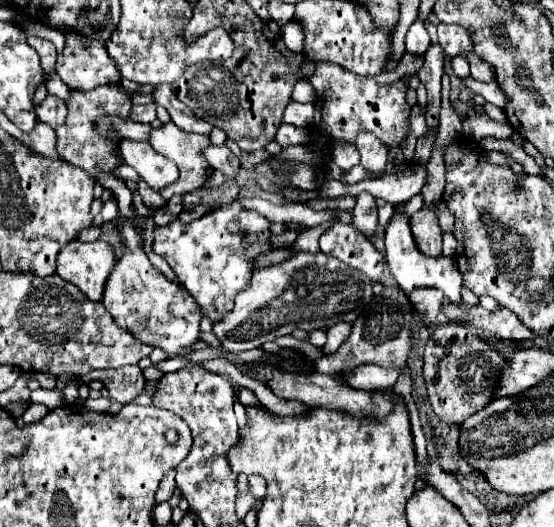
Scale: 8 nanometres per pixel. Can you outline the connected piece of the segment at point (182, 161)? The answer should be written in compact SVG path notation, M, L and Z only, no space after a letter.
M166 122L150 132L148 142L158 154L170 158L180 168L180 178L172 186L164 186L164 190L158 190L164 200L172 198L174 194L194 192L202 186L208 162L206 158L198 158L198 150L210 144L208 136L184 132L174 122Z

